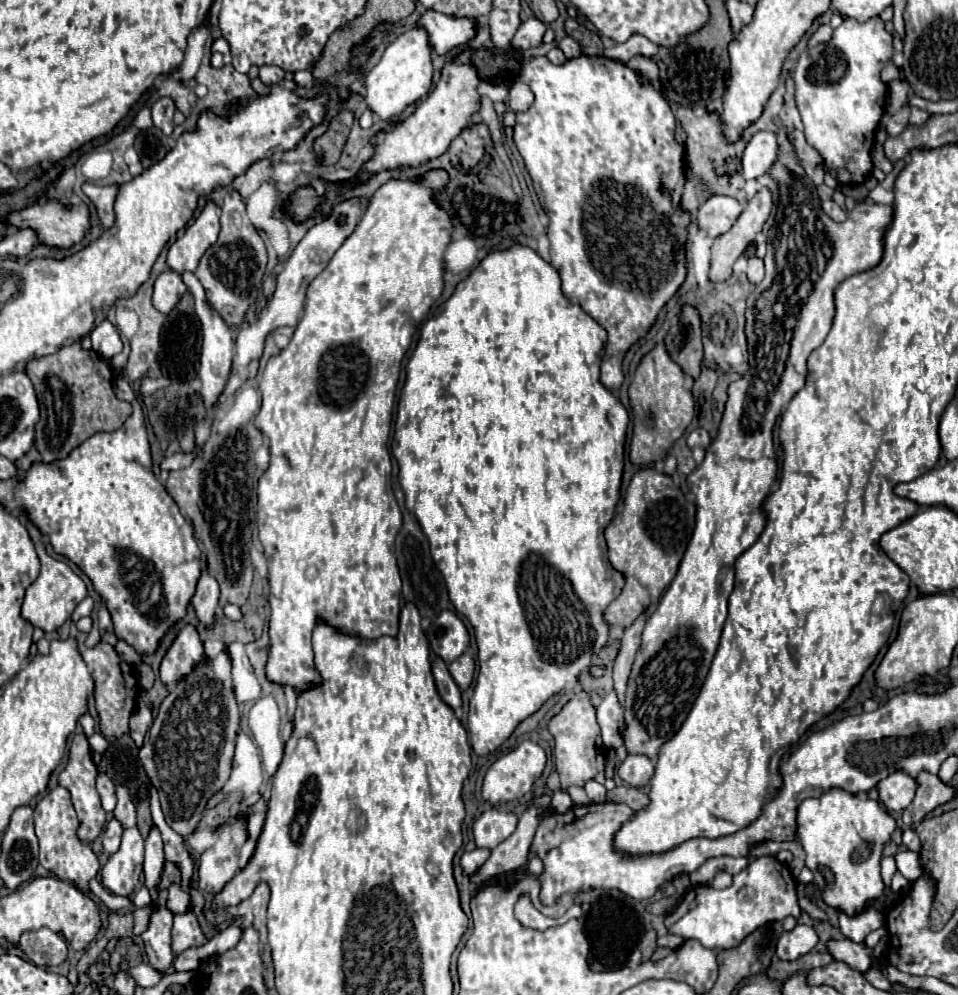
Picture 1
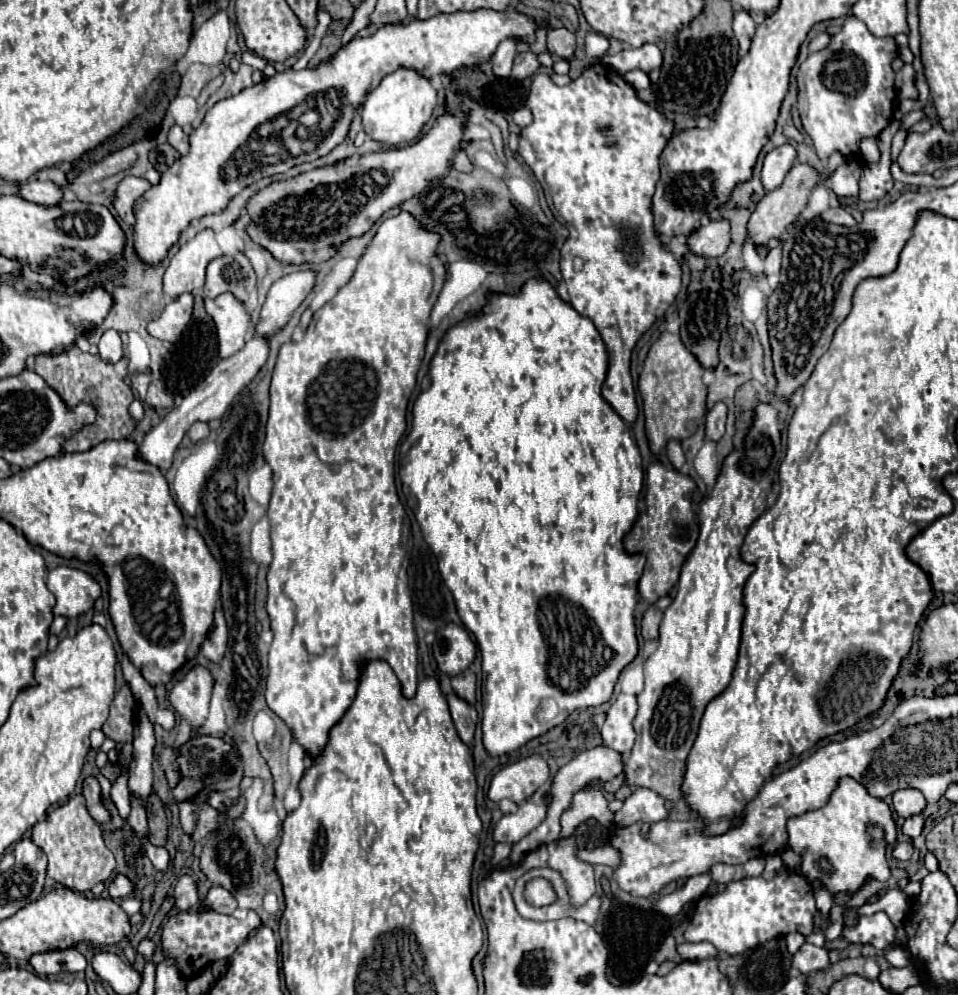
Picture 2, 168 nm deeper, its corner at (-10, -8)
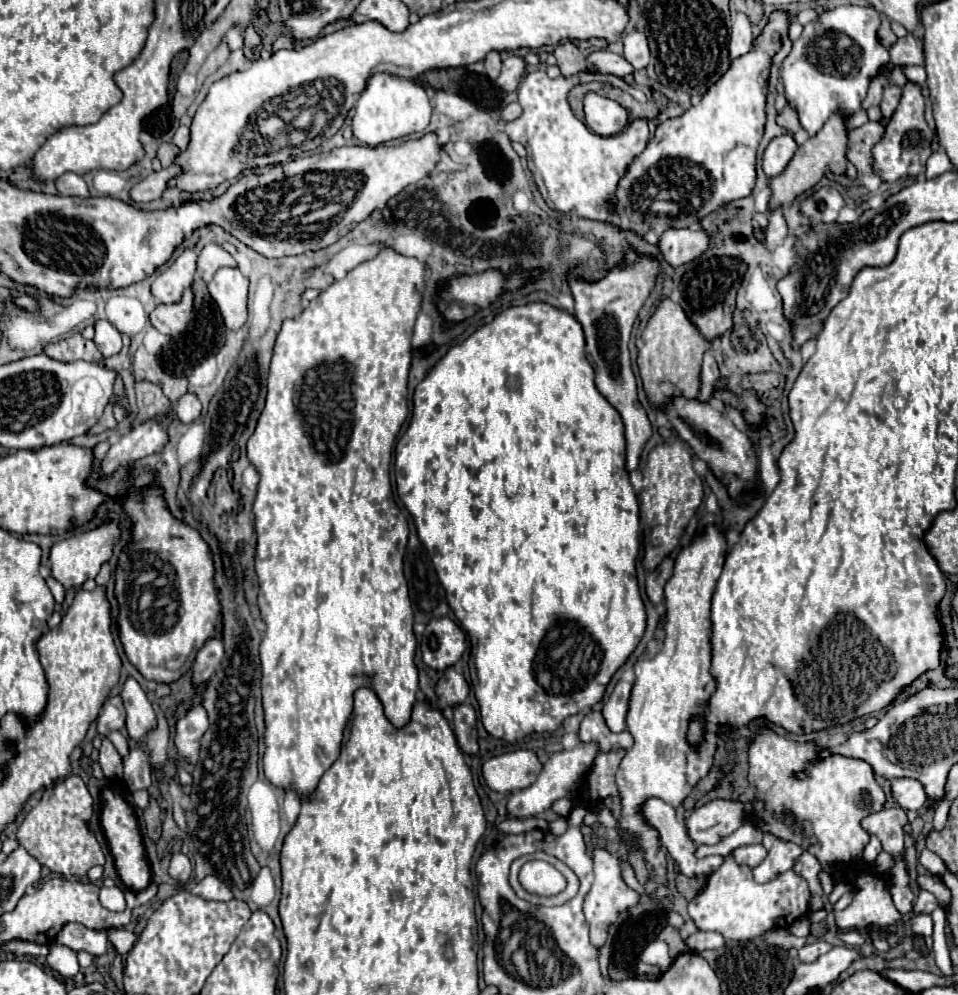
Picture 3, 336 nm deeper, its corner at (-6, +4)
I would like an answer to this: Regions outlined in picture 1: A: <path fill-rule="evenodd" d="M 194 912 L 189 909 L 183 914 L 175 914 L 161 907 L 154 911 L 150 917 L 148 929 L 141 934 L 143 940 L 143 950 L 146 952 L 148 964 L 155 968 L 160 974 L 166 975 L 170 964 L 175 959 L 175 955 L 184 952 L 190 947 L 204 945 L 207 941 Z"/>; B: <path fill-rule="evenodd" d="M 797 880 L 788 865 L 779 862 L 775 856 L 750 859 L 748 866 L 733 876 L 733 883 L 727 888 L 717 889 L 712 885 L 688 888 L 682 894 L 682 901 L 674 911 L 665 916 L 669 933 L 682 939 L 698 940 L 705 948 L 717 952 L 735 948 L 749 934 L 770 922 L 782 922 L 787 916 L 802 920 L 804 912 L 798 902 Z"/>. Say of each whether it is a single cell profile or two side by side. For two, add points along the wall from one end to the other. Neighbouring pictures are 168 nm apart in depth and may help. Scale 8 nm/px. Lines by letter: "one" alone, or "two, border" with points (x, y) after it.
A: two, border (173, 915), (170, 944), (175, 954)
B: one

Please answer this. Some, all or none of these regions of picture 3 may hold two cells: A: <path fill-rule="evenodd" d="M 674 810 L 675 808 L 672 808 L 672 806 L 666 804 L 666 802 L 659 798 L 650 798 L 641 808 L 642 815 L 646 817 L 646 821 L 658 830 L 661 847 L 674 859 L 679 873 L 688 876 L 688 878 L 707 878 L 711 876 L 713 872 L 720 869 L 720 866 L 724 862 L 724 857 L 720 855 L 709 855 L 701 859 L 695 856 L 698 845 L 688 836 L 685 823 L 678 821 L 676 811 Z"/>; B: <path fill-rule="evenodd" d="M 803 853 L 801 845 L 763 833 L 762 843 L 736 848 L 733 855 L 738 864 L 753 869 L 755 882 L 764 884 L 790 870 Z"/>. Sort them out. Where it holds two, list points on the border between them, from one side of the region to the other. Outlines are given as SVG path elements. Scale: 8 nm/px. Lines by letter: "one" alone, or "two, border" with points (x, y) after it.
A: one
B: two, border (760, 843), (765, 847), (767, 853), (765, 858), (752, 868)

